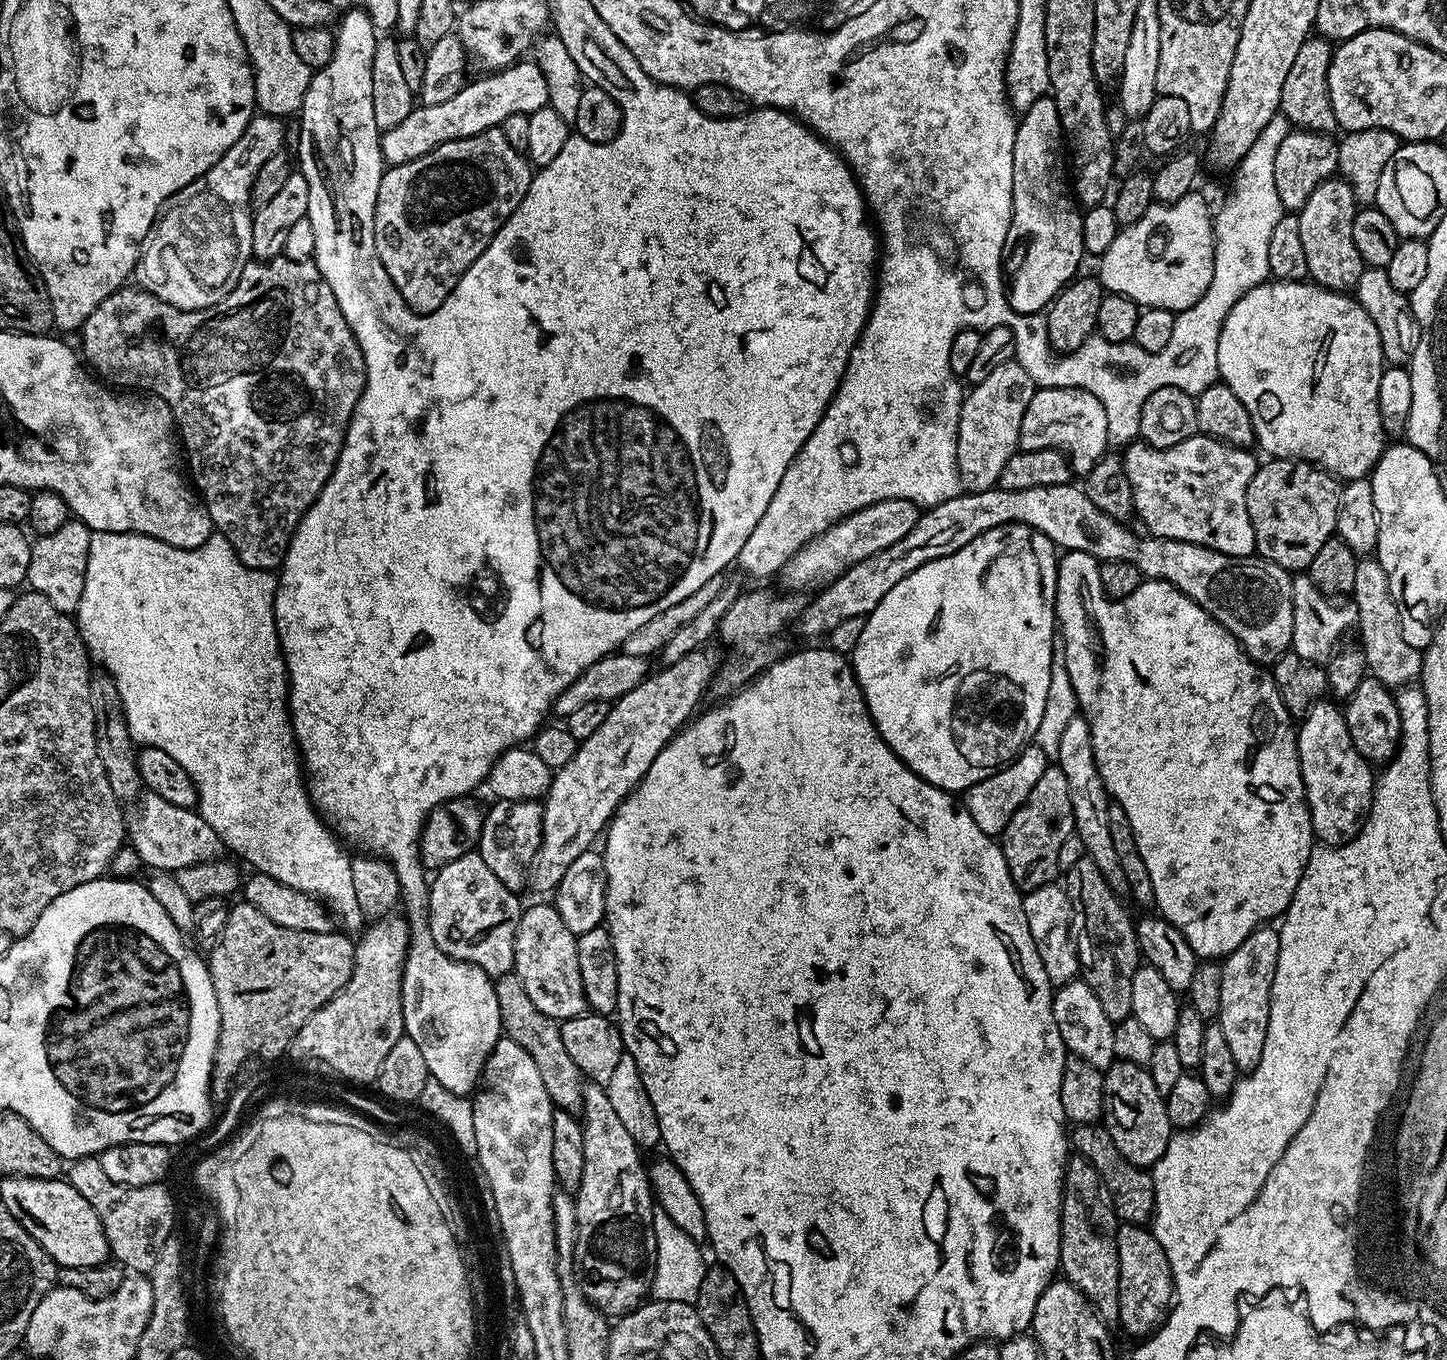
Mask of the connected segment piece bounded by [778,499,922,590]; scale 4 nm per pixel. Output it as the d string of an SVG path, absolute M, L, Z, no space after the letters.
M886 499L851 512L843 520L829 526L821 536L816 536L809 544L802 546L798 554L791 556L780 569L778 580L788 590L819 589L842 575L850 566L862 562L862 558L870 558L870 554L878 554L886 550L886 546L892 546L904 538L917 525L921 511L920 506L909 499Z

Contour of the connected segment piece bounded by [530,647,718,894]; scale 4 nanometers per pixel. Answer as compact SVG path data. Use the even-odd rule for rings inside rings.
M703 647L694 649L690 654L678 658L678 662L664 664L661 672L653 671L644 677L644 681L630 694L622 694L622 698L609 707L602 726L590 734L590 738L579 741L574 758L566 762L566 766L555 769L552 785L548 787L548 795L543 797L542 838L536 851L530 873L531 891L555 893L562 882L562 874L570 870L570 865L578 854L589 851L592 844L607 829L616 808L632 793L642 777L650 770L654 758L669 744L673 736L693 719L704 691L709 691L718 671L718 659L712 652L704 652Z

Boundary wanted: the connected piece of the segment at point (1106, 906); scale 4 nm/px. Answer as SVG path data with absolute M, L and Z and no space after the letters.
M1085 858L1075 866L1070 866L1066 880L1068 880L1066 891L1072 903L1072 931L1076 956L1080 959L1082 979L1090 986L1090 990L1094 990L1098 1002L1102 1002L1102 1011L1105 1012L1106 1018L1110 1018L1113 1022L1125 1020L1132 1015L1130 982L1142 960L1140 947L1136 944L1136 926L1133 917L1128 917L1128 912L1124 909L1125 901L1116 895L1116 891L1106 882L1106 878L1102 878L1102 870L1098 870L1098 866L1094 866L1092 860Z

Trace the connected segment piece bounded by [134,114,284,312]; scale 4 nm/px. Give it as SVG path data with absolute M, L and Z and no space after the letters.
M253 115L238 142L209 172L164 201L140 246L135 283L162 302L187 312L202 312L222 302L238 286L242 270L253 259L250 190L254 174L262 170L262 162L281 151L283 143L284 125L277 117Z

